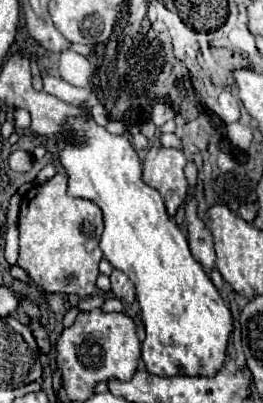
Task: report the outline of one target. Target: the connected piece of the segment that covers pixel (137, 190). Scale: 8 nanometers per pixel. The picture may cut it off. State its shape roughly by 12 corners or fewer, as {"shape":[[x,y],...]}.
{"shape":[[124,135],[56,141],[136,287],[160,377],[226,363],[232,315]]}

